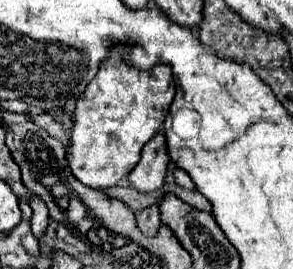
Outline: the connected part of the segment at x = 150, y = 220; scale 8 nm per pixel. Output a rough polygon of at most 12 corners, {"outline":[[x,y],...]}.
{"outline":[[159,204],[137,214],[137,226],[153,236],[161,226]]}

